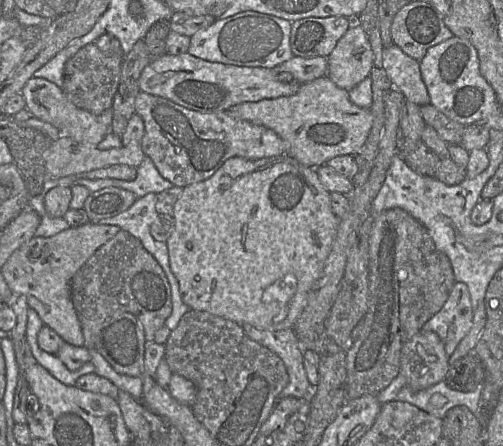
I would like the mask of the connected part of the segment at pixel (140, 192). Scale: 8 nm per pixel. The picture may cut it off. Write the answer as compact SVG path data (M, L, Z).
M147 156L137 167L137 176L133 181L112 178L76 178L75 184L85 186L90 193L106 187L118 187L131 191L137 198L141 198L149 193L158 194L174 186L170 181L161 176L153 161Z

